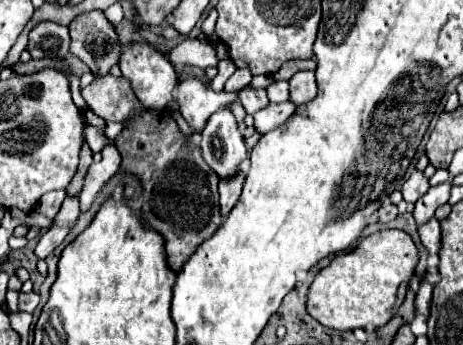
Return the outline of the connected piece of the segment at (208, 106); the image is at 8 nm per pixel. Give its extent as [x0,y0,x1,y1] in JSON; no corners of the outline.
[175,79,239,133]

